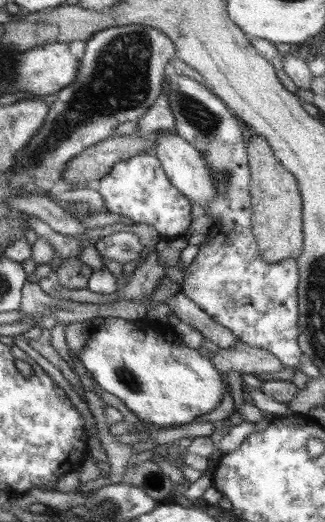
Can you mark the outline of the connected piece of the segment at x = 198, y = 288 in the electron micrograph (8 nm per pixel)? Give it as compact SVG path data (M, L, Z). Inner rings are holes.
M173 72L166 73L163 92L168 99L168 106L174 112L174 133L186 142L190 142L206 159L211 178L214 178L216 198L208 205L205 215L210 216L213 225L206 233L206 239L198 245L198 254L194 261L185 268L184 287L182 292L191 298L210 318L225 326L240 341L269 350L277 356L286 367L300 366L304 354L300 348L299 328L299 300L297 288L299 286L299 271L297 258L285 258L280 263L264 262L259 253L259 244L252 230L252 209L250 202L250 178L246 138L242 132L242 122L232 114L232 111L206 85L202 85L192 78Z

